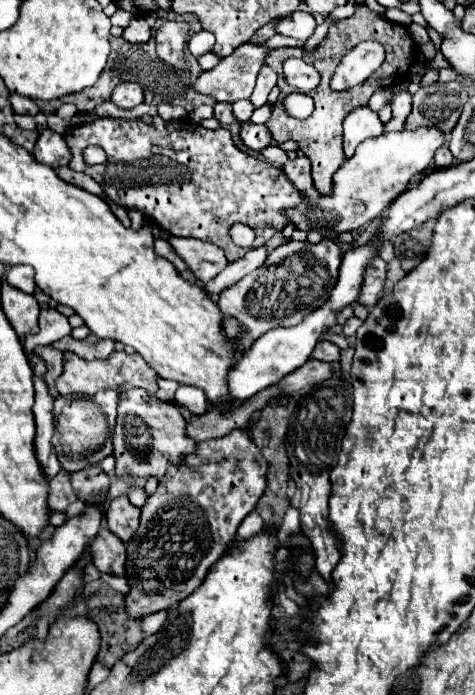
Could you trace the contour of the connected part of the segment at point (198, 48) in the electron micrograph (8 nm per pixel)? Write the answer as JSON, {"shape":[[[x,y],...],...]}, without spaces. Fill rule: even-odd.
{"shape":[[[198,32],[194,34],[190,40],[188,40],[188,50],[194,54],[194,56],[202,56],[206,52],[210,52],[214,46],[214,34],[212,32]]]}

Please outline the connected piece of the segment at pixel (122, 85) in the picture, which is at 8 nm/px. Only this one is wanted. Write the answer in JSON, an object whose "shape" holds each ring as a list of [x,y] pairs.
{"shape":[[[118,82],[118,86],[114,88],[114,94],[112,94],[112,100],[120,108],[134,108],[140,102],[144,102],[144,90],[136,82]]]}

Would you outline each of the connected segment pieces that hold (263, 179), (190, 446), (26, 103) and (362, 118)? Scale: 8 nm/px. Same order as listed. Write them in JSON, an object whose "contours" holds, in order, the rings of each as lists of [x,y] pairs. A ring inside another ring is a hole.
{"contours":[[[[158,114],[152,118],[150,124],[144,122],[142,118],[126,120],[126,118],[104,116],[88,124],[72,126],[64,134],[64,138],[72,152],[72,160],[68,166],[72,170],[82,170],[90,174],[116,204],[124,208],[138,208],[140,212],[144,212],[146,218],[150,218],[162,230],[174,236],[192,236],[216,244],[218,248],[224,250],[228,262],[236,262],[248,252],[248,248],[240,248],[232,242],[230,238],[232,224],[236,222],[248,224],[256,232],[256,242],[254,242],[256,248],[268,242],[276,232],[282,232],[284,226],[288,224],[288,218],[280,210],[296,208],[304,202],[302,192],[294,188],[290,178],[286,178],[286,174],[280,168],[272,166],[266,160],[242,152],[232,140],[232,132],[226,128],[206,130],[200,124],[194,124],[192,120],[162,120]],[[90,144],[98,144],[104,148],[108,158],[104,164],[88,166],[84,162],[82,152]],[[148,148],[152,148],[152,152],[162,152],[162,156],[144,156],[142,152],[148,152]]],[[[142,388],[122,392],[116,428],[112,432],[116,476],[126,482],[136,482],[138,478],[150,476],[158,482],[166,478],[170,466],[182,466],[184,456],[196,450],[196,440],[188,436],[186,428],[188,422],[172,402],[162,402]]],[[[12,94],[12,96],[10,96],[10,104],[14,104],[16,114],[30,114],[30,116],[36,116],[36,114],[40,112],[40,108],[36,106],[34,100],[24,98],[24,96],[18,96],[18,94]]],[[[368,106],[354,108],[344,120],[344,154],[346,158],[354,156],[358,144],[368,138],[376,138],[384,134],[384,124],[380,122],[378,114]]]]}

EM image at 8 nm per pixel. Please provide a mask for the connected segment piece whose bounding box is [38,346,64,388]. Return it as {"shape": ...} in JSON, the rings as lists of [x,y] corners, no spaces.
{"shape":[[[42,346],[42,348],[38,348],[38,356],[42,356],[46,360],[46,366],[50,368],[50,372],[46,374],[46,382],[52,388],[54,382],[58,380],[58,376],[64,370],[64,352],[60,352],[60,350],[52,348],[52,346]]]}

